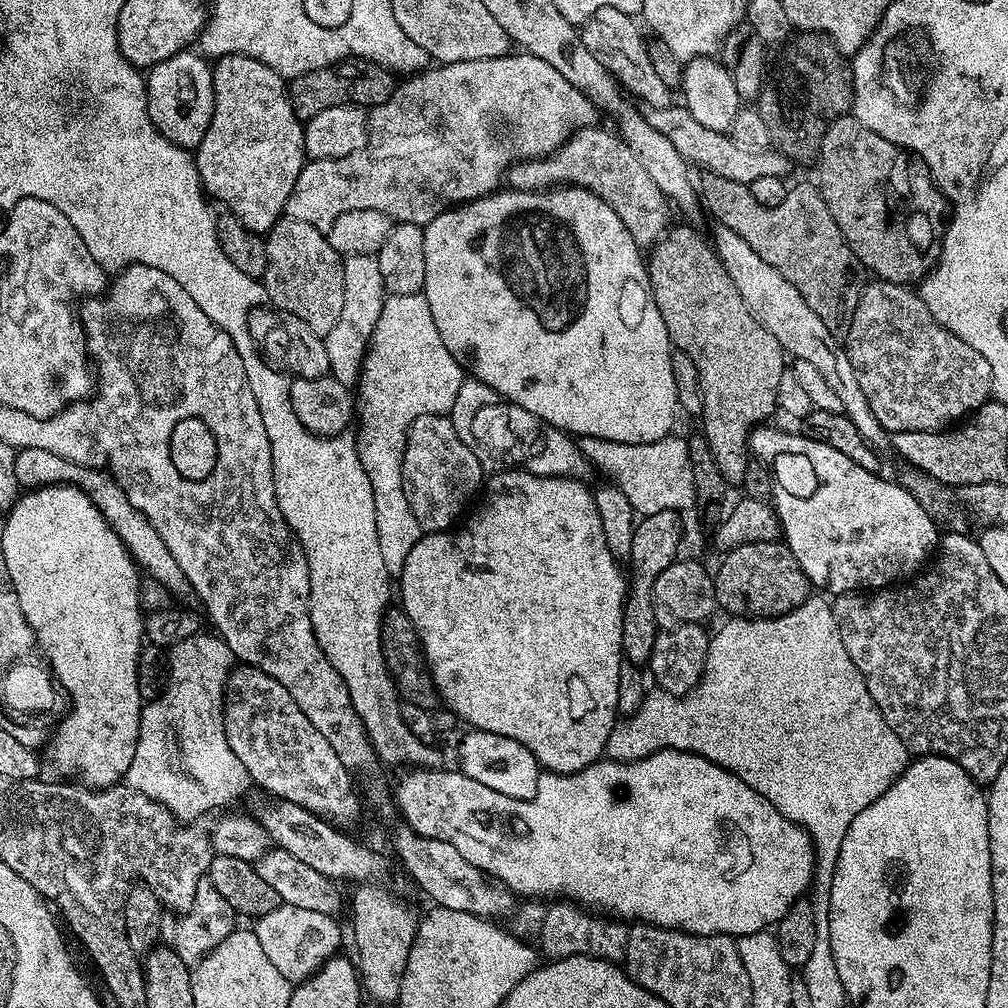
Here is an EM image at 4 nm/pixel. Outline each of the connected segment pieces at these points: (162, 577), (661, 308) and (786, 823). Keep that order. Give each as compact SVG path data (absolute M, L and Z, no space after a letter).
M22 448L17 451L14 470L20 485L28 490L44 488L47 484L74 484L81 488L90 498L90 502L98 506L102 518L110 522L114 534L122 538L126 550L136 561L137 568L147 573L151 579L162 582L162 586L166 586L166 590L170 590L173 597L189 595L188 579L186 574L182 574L182 566L174 562L174 554L166 550L166 542L158 538L158 530L154 530L154 526L150 526L145 516L134 510L134 506L130 506L130 498L126 498L126 494L113 476L98 468L83 468L81 464L75 464L66 458L58 458L58 454L50 454L50 450L33 448Z
M678 224L669 227L664 237L652 245L647 253L650 290L658 306L658 314L662 314L662 322L666 322L668 337L673 345L679 351L690 354L694 366L698 366L704 399L702 434L710 446L710 454L714 454L714 462L725 481L740 482L744 479L750 461L753 428L763 425L767 416L777 415L776 391L778 378L782 378L786 370L786 353L778 338L774 338L770 330L759 324L746 302L742 302L742 294L734 290L734 282L730 282L730 274L726 274L722 262L716 256L715 247L690 225Z
M667 748L636 761L618 762L617 760L601 758L595 764L586 766L586 770L578 770L574 774L541 771L538 778L538 790L534 794L534 798L530 798L529 800L506 798L506 794L498 794L498 790L490 790L490 786L482 786L482 782L474 782L474 778L470 778L464 772L459 770L448 771L422 768L419 770L408 770L403 773L405 776L397 782L396 792L394 788L396 807L402 815L403 821L408 823L418 834L422 834L426 838L438 838L442 842L450 842L450 846L454 846L454 850L458 850L458 854L462 854L462 858L466 858L466 862L471 862L474 866L478 866L478 870L486 870L486 874L498 878L513 894L520 898L547 898L546 896L552 896L548 898L563 898L565 901L575 902L585 909L595 910L597 913L607 914L609 917L619 918L625 922L653 924L659 928L671 928L673 932L689 932L692 936L730 936L735 938L771 929L784 917L786 910L790 910L790 906L794 906L794 902L801 899L814 883L816 875L816 845L812 843L811 834L802 826L790 822L790 818L778 814L778 810L774 810L774 806L770 806L770 802L766 802L766 798L762 798L762 794L750 790L750 786L746 786L746 782L742 782L742 778L730 774L722 766L718 766L714 762L710 762L693 752L683 752L682 750Z

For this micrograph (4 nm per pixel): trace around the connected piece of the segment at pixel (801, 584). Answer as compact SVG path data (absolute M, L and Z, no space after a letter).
M779 539L750 542L723 553L720 569L715 569L716 603L732 618L763 620L765 616L781 616L806 602L810 585L798 558Z

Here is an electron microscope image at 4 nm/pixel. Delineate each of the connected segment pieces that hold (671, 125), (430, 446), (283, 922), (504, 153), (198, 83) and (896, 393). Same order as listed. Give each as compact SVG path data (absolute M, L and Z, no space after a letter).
M669 106L667 108L648 108L646 115L650 126L658 130L658 134L664 134L670 140L674 150L682 154L682 158L689 165L705 168L705 173L730 178L739 184L752 185L754 178L766 178L767 176L787 177L787 172L794 168L792 161L786 159L782 153L775 150L753 150L743 148L736 143L728 132L710 130L696 122L690 110L685 106Z
M447 415L423 416L414 420L402 454L402 490L406 490L406 502L410 502L410 510L414 510L414 518L418 518L421 530L425 533L449 531L457 523L455 520L459 518L460 511L471 502L472 495L481 491L485 480L486 470L476 457L475 450L462 442Z
M280 903L278 910L270 910L270 914L255 917L254 931L266 958L270 958L282 978L295 986L309 980L332 956L341 951L340 943L346 940L346 936L340 933L338 921L336 916L318 914L318 910L302 910L302 906Z
M523 50L517 51L517 53L517 56L509 54L498 58L482 58L474 62L454 62L453 64L429 66L409 75L405 79L408 80L405 84L397 83L390 96L368 112L368 141L366 146L362 146L362 150L358 150L354 154L346 154L346 158L308 160L298 174L298 182L294 182L294 190L290 190L290 198L284 207L285 213L298 218L298 222L310 222L310 226L321 230L329 229L340 214L352 210L382 210L382 214L391 216L393 221L423 226L430 223L434 218L438 218L438 214L447 212L449 208L467 204L469 200L477 200L497 191L505 179L506 169L513 162L551 156L572 137L577 128L586 128L597 123L596 114L598 114L598 110L592 100L583 92L579 92L573 84L566 82L566 78L562 78L562 74L558 74L558 70L554 70L554 66L550 66L550 62L542 62L542 58L534 58Z
M185 50L166 58L166 62L153 66L146 76L148 109L154 126L163 136L170 138L170 142L189 150L200 147L214 114L212 68L194 53Z
M879 278L865 283L848 327L846 351L856 371L858 386L862 386L862 394L866 394L866 402L874 410L874 418L889 434L902 430L943 432L989 403L993 395L990 362L974 346L966 346L962 338L943 328L926 310L919 295L902 284Z

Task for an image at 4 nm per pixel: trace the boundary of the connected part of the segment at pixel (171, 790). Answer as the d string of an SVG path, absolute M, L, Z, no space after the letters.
M211 635L182 638L182 642L172 645L168 652L168 685L158 699L147 701L140 709L138 746L134 746L134 762L130 762L126 777L128 787L146 794L146 798L154 798L181 822L199 821L199 816L234 803L250 788L246 766L230 750L224 725L224 688L234 667L234 657L219 635Z

